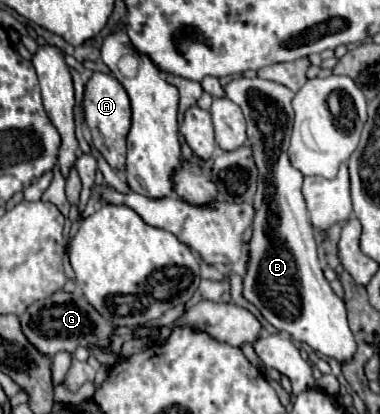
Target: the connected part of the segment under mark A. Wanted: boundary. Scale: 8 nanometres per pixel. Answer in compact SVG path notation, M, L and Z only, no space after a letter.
M93 73L93 77L85 85L83 107L85 107L85 123L93 135L93 147L103 155L103 159L113 169L121 171L125 167L125 141L131 127L129 95L113 75Z

